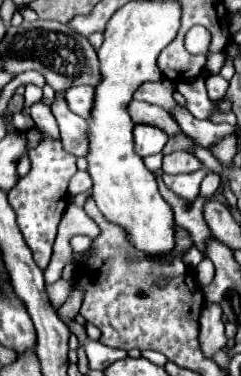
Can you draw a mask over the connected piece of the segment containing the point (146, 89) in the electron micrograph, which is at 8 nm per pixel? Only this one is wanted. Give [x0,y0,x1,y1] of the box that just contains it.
[133,80,175,110]

